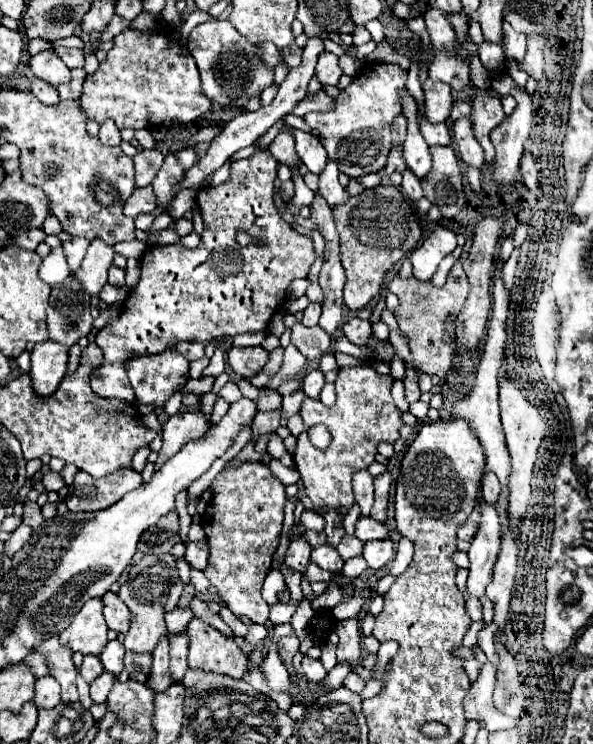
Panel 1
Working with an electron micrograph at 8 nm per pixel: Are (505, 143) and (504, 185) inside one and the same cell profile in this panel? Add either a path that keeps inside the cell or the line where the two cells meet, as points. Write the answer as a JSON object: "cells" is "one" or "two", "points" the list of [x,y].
{"cells":"one","points":[[511,164]]}

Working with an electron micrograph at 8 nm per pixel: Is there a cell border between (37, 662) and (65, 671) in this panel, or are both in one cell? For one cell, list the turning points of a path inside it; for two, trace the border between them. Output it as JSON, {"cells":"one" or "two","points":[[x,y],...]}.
{"cells":"two","points":[[35,651],[40,652],[41,654],[43,654],[43,656],[45,656],[51,671],[51,675]]}

